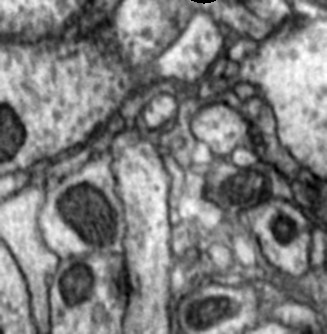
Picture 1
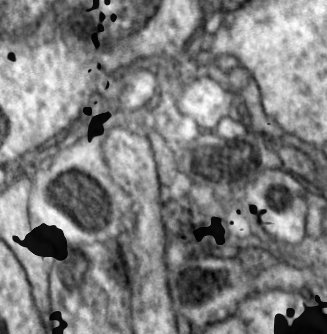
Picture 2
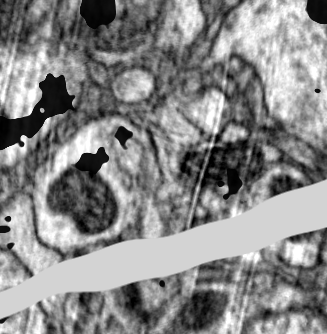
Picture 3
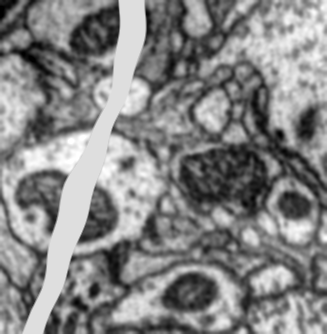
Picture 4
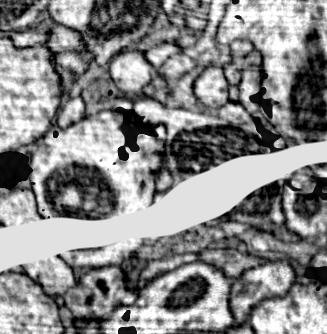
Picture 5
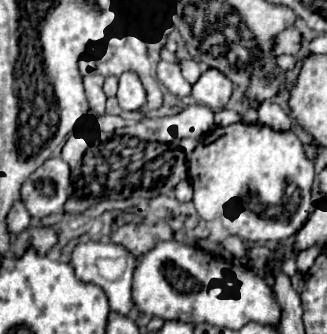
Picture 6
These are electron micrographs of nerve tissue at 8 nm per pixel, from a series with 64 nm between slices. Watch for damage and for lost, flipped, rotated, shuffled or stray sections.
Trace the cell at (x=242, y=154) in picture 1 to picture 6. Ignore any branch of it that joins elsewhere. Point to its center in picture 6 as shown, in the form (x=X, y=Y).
(x=106, y=123)

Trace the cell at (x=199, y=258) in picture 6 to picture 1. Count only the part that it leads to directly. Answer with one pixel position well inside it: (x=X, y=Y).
(x=215, y=316)

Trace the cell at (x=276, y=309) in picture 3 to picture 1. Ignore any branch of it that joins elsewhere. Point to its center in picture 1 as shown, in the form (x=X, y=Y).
(x=294, y=314)

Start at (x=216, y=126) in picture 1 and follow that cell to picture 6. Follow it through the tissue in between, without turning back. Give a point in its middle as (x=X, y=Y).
(x=130, y=96)

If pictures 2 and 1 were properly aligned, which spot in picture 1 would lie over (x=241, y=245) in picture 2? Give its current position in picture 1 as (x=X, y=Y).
(x=245, y=275)

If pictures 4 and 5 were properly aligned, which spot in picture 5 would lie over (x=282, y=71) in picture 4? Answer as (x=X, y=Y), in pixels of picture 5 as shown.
(x=276, y=44)

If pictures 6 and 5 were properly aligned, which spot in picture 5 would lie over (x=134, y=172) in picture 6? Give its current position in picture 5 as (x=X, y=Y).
(x=210, y=161)

